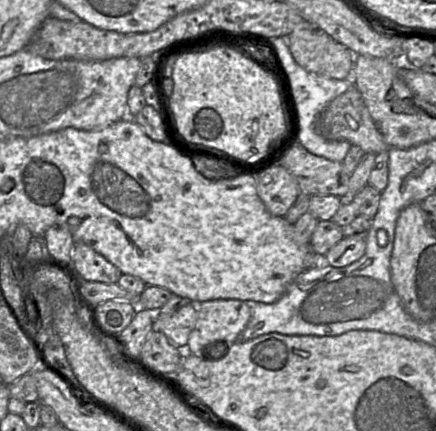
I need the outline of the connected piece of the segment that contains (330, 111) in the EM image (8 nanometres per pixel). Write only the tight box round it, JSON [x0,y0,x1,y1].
[316,86,389,154]

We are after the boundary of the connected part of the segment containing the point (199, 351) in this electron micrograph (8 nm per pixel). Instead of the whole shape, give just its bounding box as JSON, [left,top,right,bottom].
[185,299,251,361]

